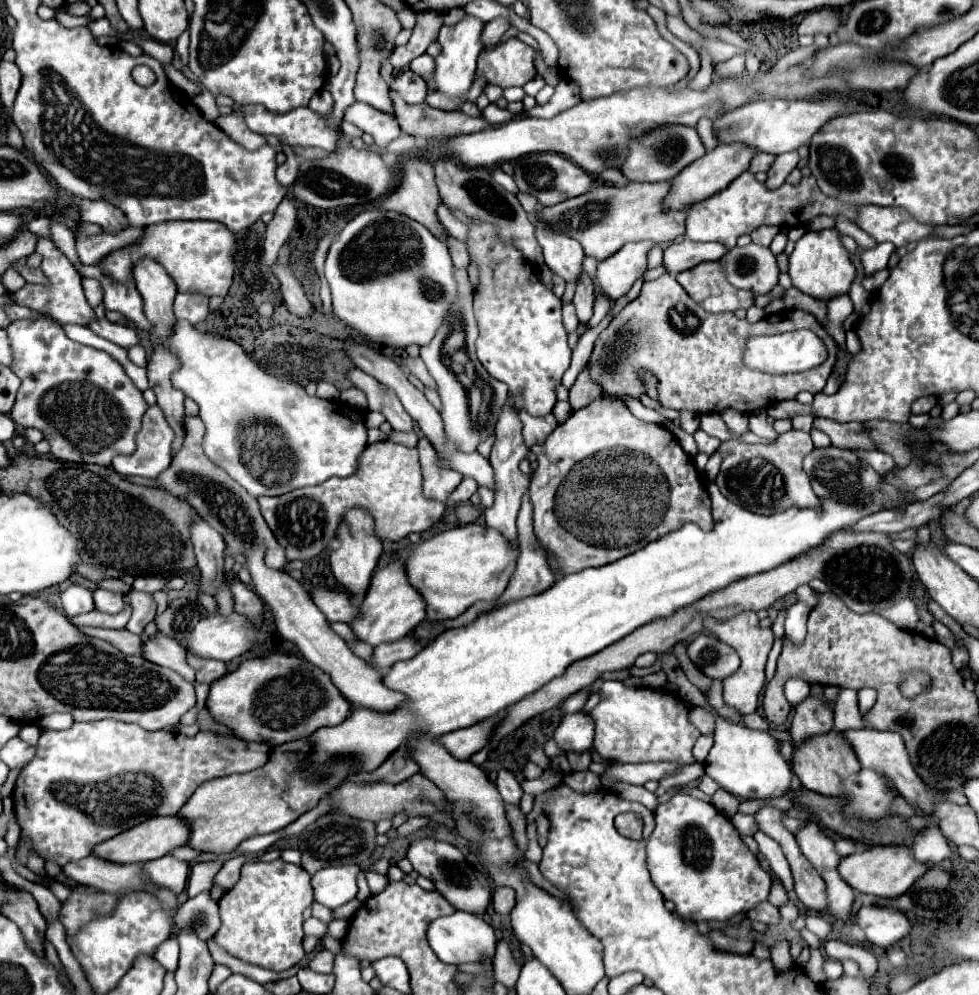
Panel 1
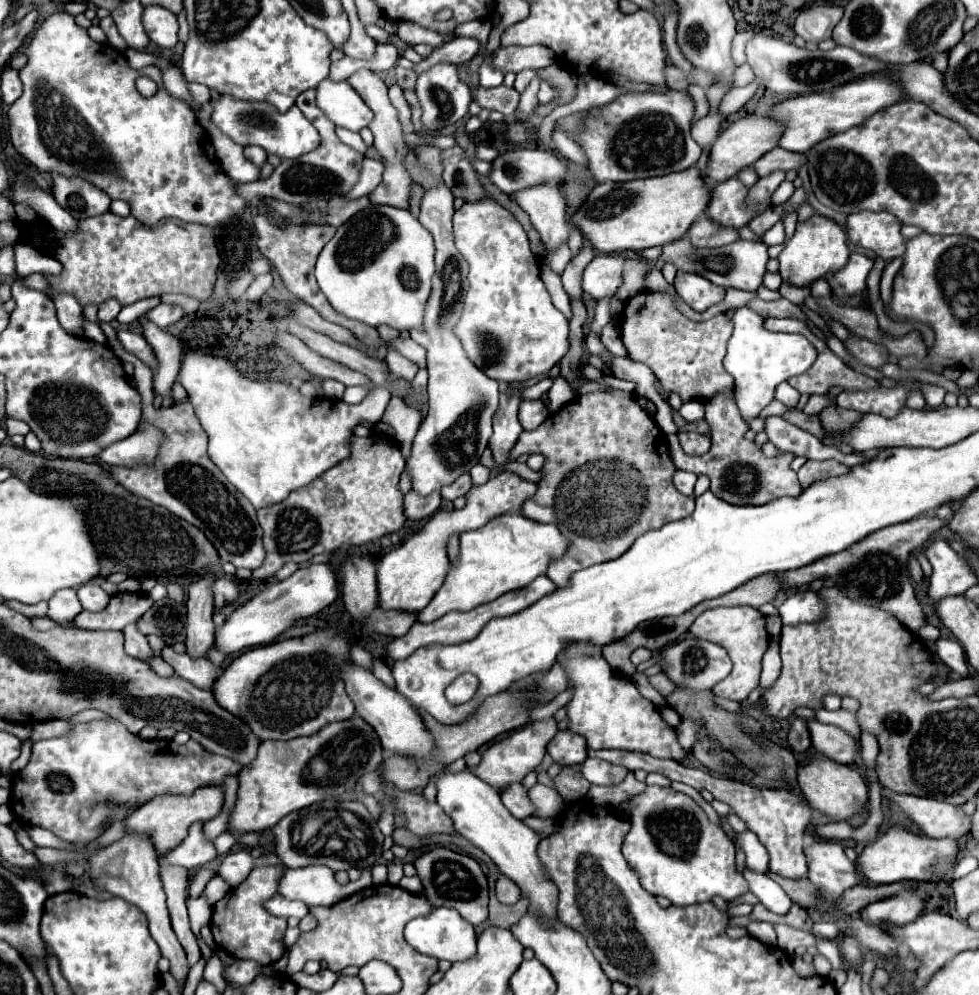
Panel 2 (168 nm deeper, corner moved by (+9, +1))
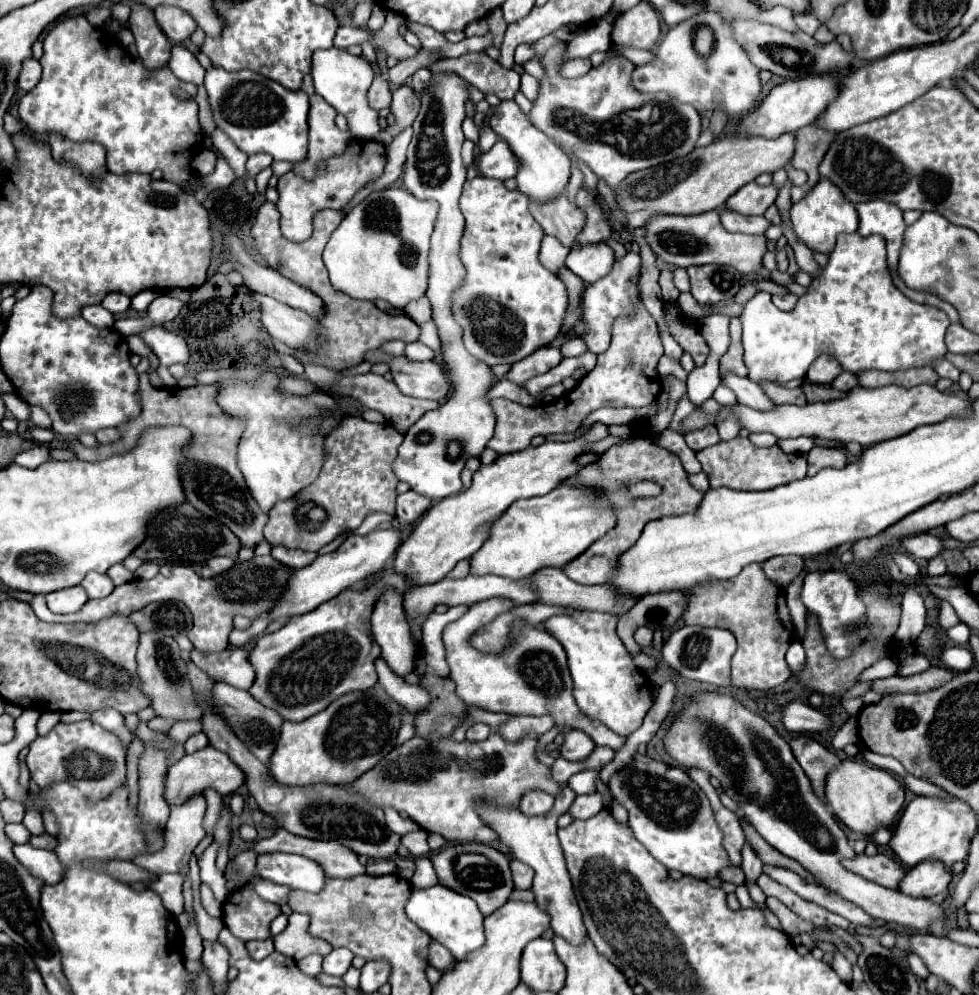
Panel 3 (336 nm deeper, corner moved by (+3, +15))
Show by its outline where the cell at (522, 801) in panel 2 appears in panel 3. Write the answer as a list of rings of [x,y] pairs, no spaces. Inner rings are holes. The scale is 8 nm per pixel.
[[[534,789],[524,793],[524,797],[520,799],[520,811],[526,815],[540,815],[540,813],[548,813],[552,803],[554,803],[554,797],[550,793]]]

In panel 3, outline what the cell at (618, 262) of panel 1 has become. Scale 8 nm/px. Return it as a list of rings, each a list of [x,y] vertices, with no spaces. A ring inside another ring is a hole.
[[[608,243],[572,247],[566,257],[566,267],[584,283],[594,283],[610,273],[614,265],[614,249]]]

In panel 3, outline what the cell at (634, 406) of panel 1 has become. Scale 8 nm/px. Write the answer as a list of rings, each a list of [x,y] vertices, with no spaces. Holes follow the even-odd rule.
[[[575,336],[561,347],[563,357],[577,357],[586,351],[586,344],[578,336]]]

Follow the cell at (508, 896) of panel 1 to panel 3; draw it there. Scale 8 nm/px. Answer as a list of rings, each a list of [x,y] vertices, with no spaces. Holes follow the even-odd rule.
[[[510,859],[510,869],[512,869],[512,881],[514,881],[514,889],[530,889],[532,885],[532,869],[528,869],[528,865]]]

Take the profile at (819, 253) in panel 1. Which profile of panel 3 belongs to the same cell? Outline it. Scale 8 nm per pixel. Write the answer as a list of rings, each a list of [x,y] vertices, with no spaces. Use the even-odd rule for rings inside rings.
[[[822,179],[806,193],[804,199],[792,205],[792,229],[798,241],[808,245],[812,251],[830,253],[840,233],[852,233],[858,229],[858,213],[850,201],[844,201],[844,195],[836,189],[836,185],[832,185],[828,179]]]

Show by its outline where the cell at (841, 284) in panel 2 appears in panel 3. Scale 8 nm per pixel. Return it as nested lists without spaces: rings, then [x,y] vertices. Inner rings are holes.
[[[848,233],[838,237],[836,247],[830,255],[828,265],[822,269],[820,277],[814,277],[808,293],[798,299],[798,305],[792,311],[780,311],[770,301],[770,293],[756,293],[740,313],[742,321],[742,345],[744,345],[744,365],[748,369],[748,379],[754,383],[776,383],[784,385],[790,379],[804,377],[810,363],[826,353],[840,361],[846,371],[858,373],[866,369],[880,371],[900,371],[910,367],[930,365],[932,359],[942,359],[946,353],[944,333],[950,325],[944,311],[920,305],[902,295],[888,273],[886,265],[886,247],[880,235],[862,237],[858,233]]]

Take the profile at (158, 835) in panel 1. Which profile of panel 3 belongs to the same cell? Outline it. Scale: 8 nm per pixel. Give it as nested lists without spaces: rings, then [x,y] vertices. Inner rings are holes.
[[[208,745],[192,755],[184,755],[176,765],[168,769],[166,783],[164,783],[164,799],[168,805],[184,805],[194,797],[204,795],[208,787],[220,793],[222,797],[226,797],[226,795],[232,795],[242,783],[244,783],[244,773],[236,765],[232,765],[228,755]]]

